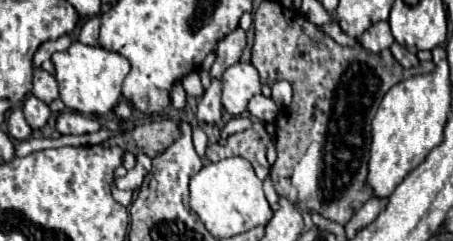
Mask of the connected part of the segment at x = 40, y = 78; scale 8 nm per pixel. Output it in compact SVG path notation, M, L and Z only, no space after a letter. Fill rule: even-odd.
M34 69L34 87L32 95L50 105L54 99L58 99L58 83L56 77L46 73L44 69Z

